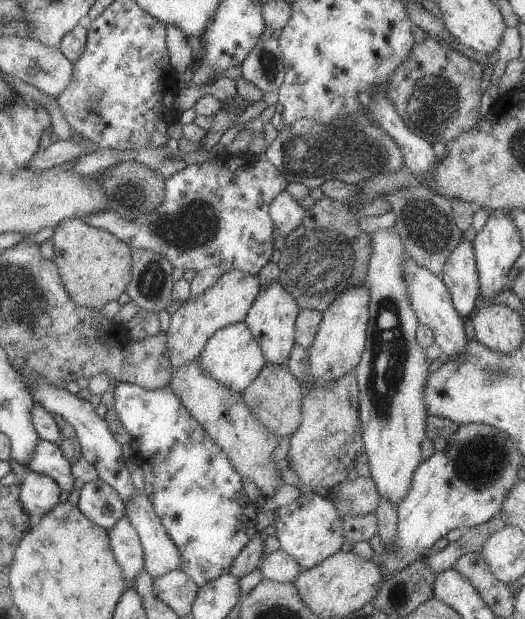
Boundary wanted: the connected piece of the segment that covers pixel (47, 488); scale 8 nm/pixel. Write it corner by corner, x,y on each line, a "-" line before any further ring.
28,471
20,484
18,499
28,514
41,518
59,503
61,491
59,485
49,475

